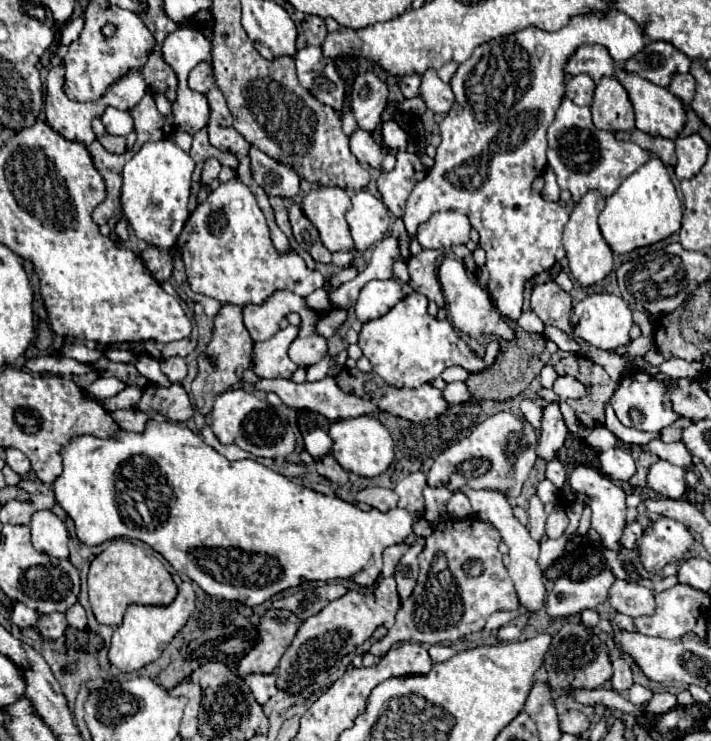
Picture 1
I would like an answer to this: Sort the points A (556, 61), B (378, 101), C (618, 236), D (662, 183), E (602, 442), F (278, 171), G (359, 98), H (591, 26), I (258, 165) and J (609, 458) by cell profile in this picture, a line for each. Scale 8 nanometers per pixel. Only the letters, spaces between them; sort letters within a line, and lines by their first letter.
A H
B G
C D
E
F I
J

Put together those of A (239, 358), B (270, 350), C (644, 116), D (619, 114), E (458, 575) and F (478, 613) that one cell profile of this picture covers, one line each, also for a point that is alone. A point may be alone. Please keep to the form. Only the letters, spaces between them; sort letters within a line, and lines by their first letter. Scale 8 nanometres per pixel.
A
B
C
D
E F

